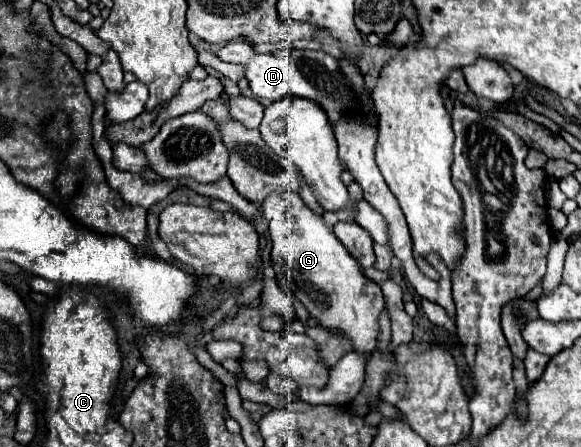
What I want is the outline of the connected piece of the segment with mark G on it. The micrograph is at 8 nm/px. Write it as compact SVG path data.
M272 194L262 204L262 210L270 222L270 238L274 244L272 266L280 288L298 298L308 310L308 316L322 328L350 338L352 352L368 360L376 350L378 318L384 308L380 286L362 274L360 264L350 258L334 232L324 224L322 216L310 212L298 194Z

